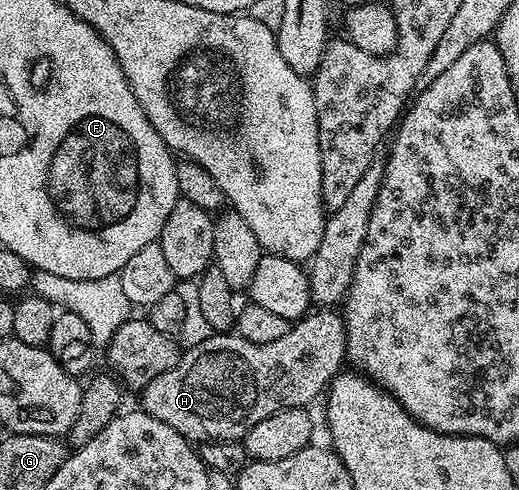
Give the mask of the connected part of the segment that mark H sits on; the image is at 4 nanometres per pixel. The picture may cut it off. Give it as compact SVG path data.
M311 310L302 320L296 320L277 342L254 344L238 334L212 334L200 345L186 349L175 368L157 374L141 390L142 411L173 426L177 434L192 442L209 440L242 441L244 434L253 430L257 422L290 408L307 408L326 393L330 383L339 375L347 358L347 326L335 310Z

